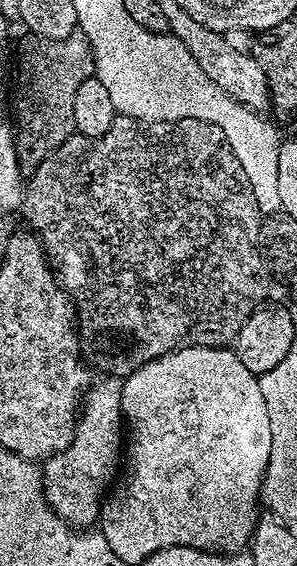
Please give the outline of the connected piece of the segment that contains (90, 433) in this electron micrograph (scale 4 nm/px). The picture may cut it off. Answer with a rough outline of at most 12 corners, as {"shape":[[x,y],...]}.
{"shape":[[122,381],[85,390],[72,443],[41,466],[52,511],[101,518],[123,457]]}

